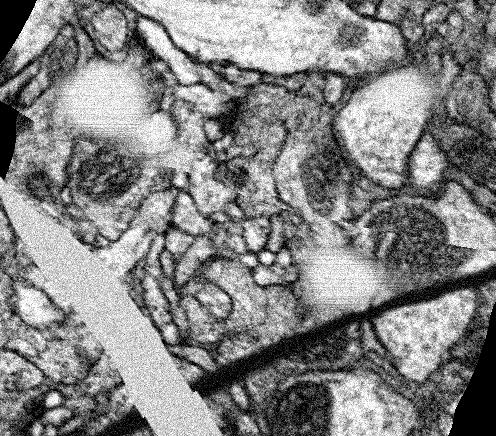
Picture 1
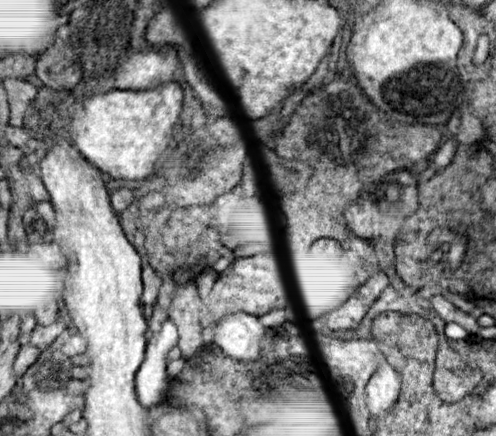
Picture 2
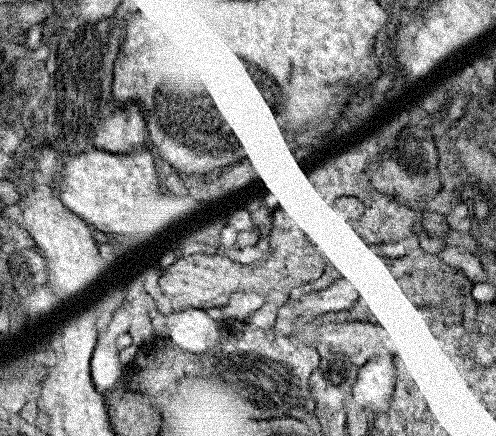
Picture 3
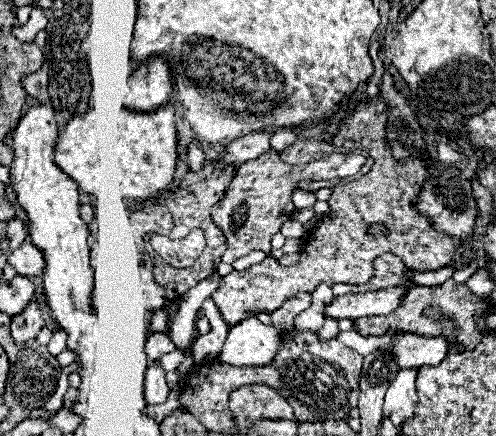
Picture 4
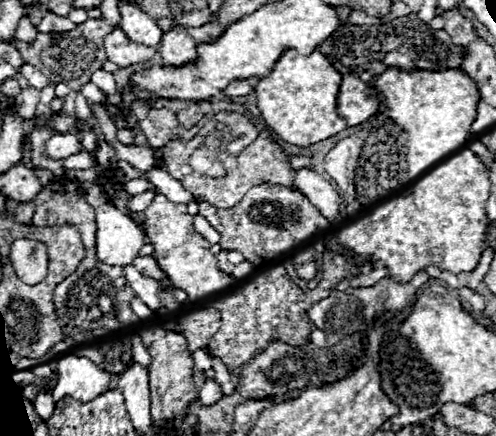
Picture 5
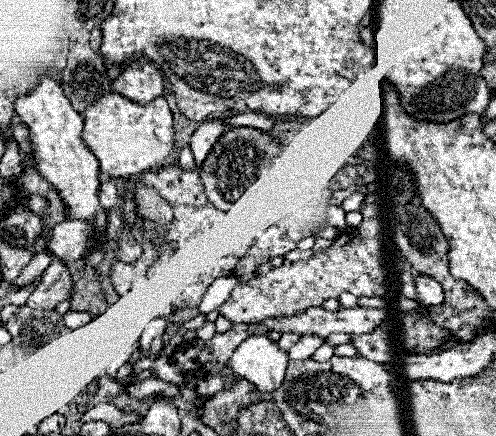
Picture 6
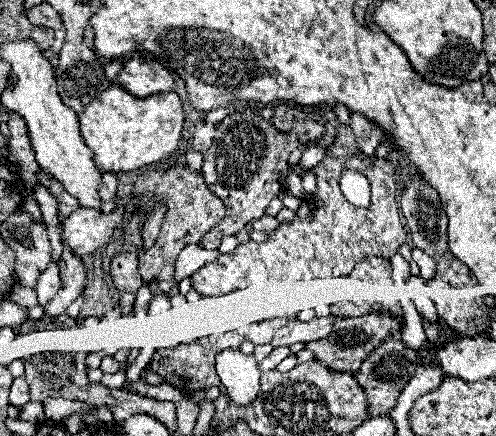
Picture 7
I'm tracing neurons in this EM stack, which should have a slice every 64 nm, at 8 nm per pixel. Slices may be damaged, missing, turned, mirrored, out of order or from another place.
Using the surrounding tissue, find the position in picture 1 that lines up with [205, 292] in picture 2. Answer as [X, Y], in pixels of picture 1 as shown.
[202, 123]

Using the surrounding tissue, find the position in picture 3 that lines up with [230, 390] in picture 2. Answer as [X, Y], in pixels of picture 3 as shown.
[182, 376]

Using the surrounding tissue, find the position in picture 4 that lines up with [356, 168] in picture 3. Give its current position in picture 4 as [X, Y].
[387, 196]

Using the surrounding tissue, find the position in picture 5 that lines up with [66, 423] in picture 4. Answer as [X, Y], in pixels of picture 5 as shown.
[24, 97]

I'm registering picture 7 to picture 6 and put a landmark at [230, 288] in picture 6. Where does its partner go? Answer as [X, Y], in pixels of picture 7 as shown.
[197, 262]

